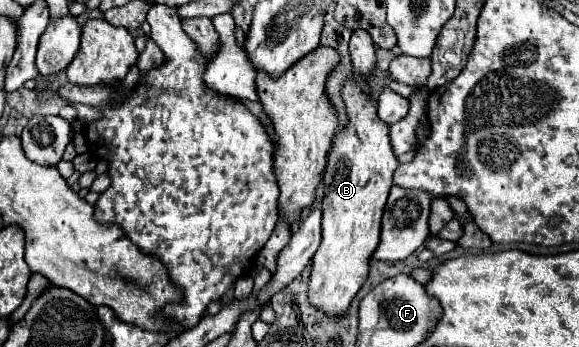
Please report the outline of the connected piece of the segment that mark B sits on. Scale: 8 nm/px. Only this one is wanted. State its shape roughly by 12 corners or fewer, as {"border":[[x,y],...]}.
{"border":[[352,31],[348,125],[328,153],[308,303],[334,321],[368,279],[398,167]]}

